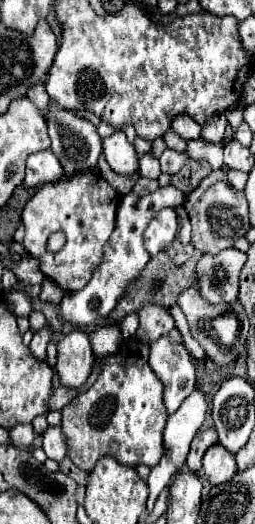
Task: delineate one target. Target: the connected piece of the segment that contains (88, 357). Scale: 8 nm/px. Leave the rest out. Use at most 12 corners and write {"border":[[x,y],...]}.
{"border":[[88,334],[58,340],[60,384],[78,390],[94,366]]}

